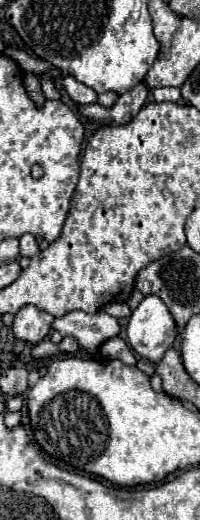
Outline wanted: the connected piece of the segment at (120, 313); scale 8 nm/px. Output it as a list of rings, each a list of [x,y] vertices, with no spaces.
[[[114,302],[114,304],[106,304],[102,308],[106,314],[114,316],[114,318],[128,318],[130,316],[130,308],[126,302]]]

